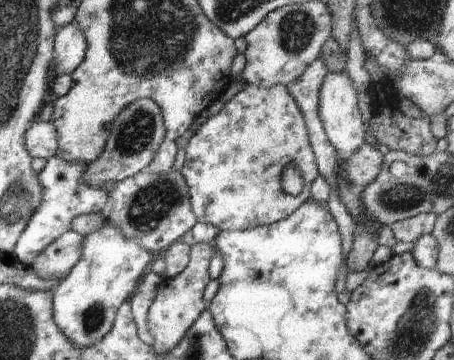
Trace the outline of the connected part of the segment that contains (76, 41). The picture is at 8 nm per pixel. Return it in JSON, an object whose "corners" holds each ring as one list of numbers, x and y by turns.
{"corners":[[76,22,58,28,53,46,53,76,73,73,84,60,86,49,84,33]]}

